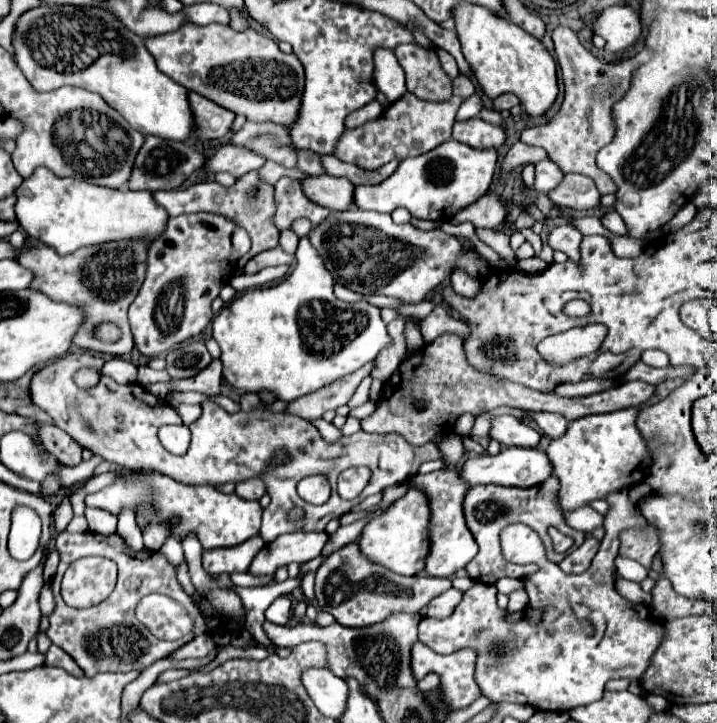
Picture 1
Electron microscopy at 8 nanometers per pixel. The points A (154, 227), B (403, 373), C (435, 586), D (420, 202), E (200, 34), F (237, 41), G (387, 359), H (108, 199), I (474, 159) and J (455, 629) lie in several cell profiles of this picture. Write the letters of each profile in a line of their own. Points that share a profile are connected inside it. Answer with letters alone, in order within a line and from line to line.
A H
B
C
D I
E F
G
J

